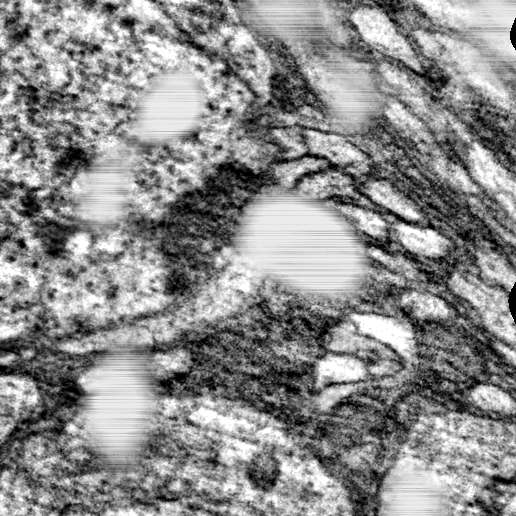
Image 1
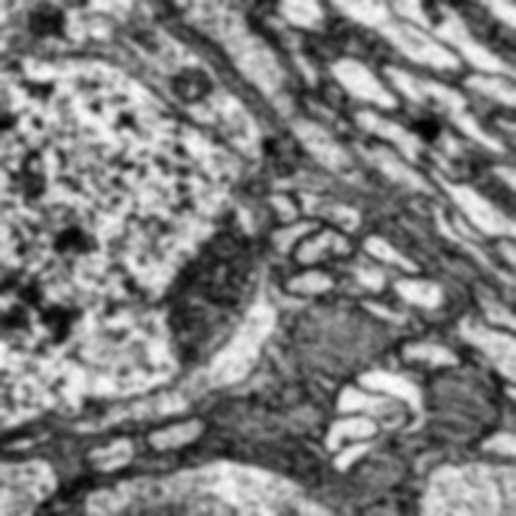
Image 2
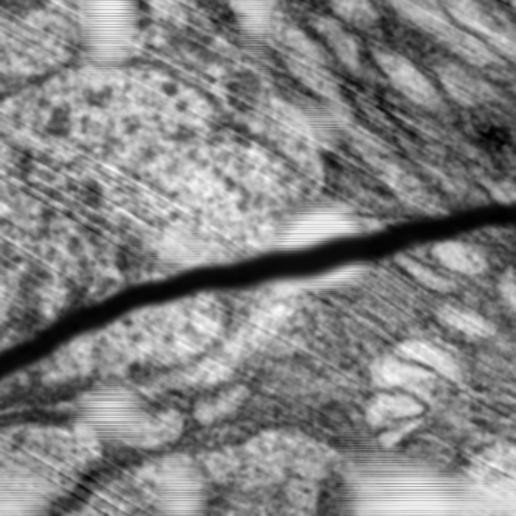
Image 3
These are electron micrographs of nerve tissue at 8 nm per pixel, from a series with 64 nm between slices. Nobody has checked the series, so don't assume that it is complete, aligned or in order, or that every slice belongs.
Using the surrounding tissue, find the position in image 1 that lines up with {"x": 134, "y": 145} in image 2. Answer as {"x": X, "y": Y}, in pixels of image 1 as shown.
{"x": 142, "y": 69}

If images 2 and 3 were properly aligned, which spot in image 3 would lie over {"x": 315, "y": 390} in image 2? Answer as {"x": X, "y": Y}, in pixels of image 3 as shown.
{"x": 358, "y": 354}

